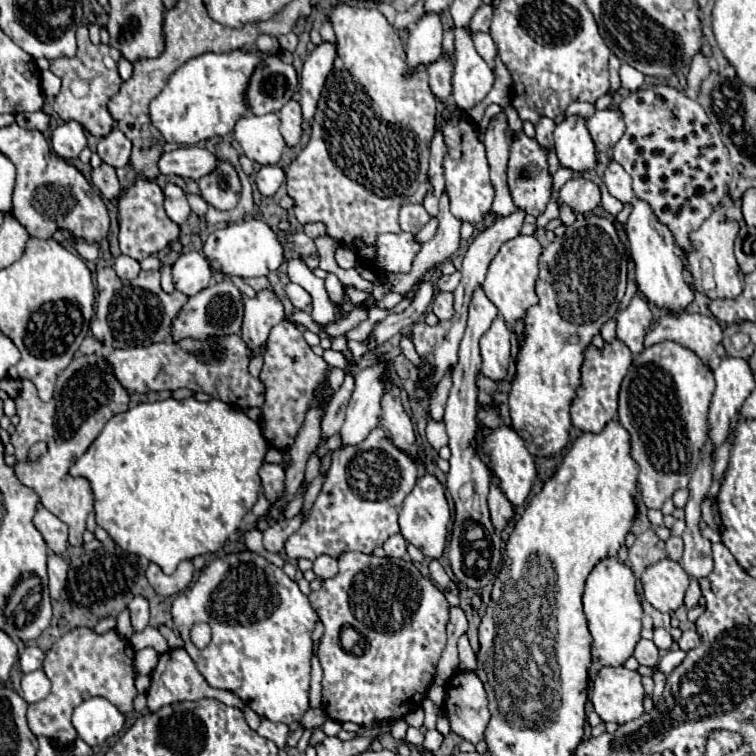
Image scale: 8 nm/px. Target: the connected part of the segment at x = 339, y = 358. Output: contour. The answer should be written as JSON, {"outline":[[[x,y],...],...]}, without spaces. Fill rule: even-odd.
{"outline":[[[324,351],[324,361],[328,363],[328,365],[332,365],[332,367],[340,367],[340,369],[344,369],[348,363],[346,363],[346,359],[344,359],[344,355],[342,353],[338,353],[338,351]]]}

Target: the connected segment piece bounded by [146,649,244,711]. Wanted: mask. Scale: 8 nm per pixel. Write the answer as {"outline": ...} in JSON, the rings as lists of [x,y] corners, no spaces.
{"outline":[[[168,649],[166,653],[160,655],[160,661],[154,669],[154,673],[150,675],[152,677],[152,685],[150,689],[146,691],[146,697],[148,697],[148,709],[150,711],[158,711],[160,707],[164,705],[170,705],[170,703],[178,703],[178,701],[198,701],[198,699],[204,699],[204,697],[214,697],[226,705],[232,705],[232,707],[238,707],[242,709],[244,703],[238,695],[226,691],[226,689],[214,689],[206,683],[206,679],[202,677],[202,673],[196,669],[194,661],[190,659],[190,655],[184,651],[184,649]]]}

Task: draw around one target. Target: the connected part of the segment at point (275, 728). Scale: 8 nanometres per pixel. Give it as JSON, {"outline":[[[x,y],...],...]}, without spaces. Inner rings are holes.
{"outline":[[[262,719],[260,727],[258,727],[258,735],[274,741],[280,749],[284,749],[286,745],[286,737],[288,737],[288,727],[284,723],[274,723],[268,719]]]}

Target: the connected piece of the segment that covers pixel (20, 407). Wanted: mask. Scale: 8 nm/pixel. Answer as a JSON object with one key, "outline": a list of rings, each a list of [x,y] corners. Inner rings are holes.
{"outline":[[[76,355],[72,363],[60,373],[56,381],[56,391],[50,401],[42,401],[34,389],[32,381],[22,381],[22,391],[14,399],[20,423],[16,425],[16,433],[12,435],[12,445],[16,447],[16,463],[14,473],[22,485],[34,489],[40,497],[40,503],[52,511],[58,519],[62,519],[68,529],[68,545],[82,545],[82,533],[86,531],[86,517],[92,511],[92,489],[86,479],[74,479],[68,475],[70,465],[90,447],[90,443],[98,437],[106,421],[110,417],[124,413],[128,409],[128,391],[114,377],[112,367],[98,355]],[[44,441],[48,445],[46,453],[42,453],[36,461],[28,459],[28,451],[34,443]]]}

